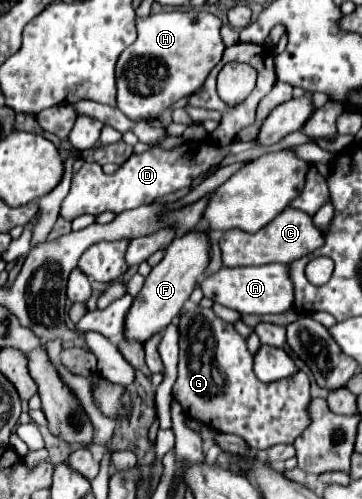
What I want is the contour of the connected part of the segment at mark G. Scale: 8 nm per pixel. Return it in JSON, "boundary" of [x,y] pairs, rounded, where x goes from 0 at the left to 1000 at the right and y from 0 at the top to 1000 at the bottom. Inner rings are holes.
{"boundary":[[[533,615],[494,631],[489,639],[494,655],[494,735],[489,735],[489,760],[478,772],[478,796],[500,812],[506,828],[517,836],[550,840],[555,848],[572,848],[605,868],[644,868],[666,876],[677,888],[688,888],[693,900],[727,904],[738,896],[754,896],[765,888],[809,888],[854,852],[854,760],[837,743],[815,752],[815,760],[793,760],[793,768],[727,768],[699,747],[699,711],[682,699],[682,683],[649,663],[638,647],[622,647],[605,639],[588,619]]]}

